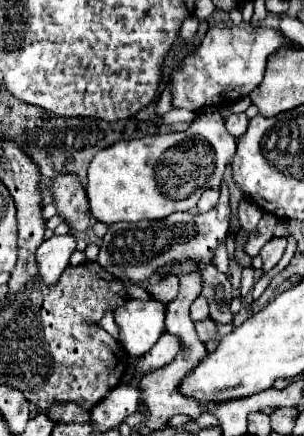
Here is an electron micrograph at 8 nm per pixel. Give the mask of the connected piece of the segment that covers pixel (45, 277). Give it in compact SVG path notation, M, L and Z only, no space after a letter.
M61 235L61 237L51 237L39 245L35 251L35 261L39 269L39 277L31 281L31 285L23 287L25 291L37 289L37 285L55 285L61 277L61 273L69 265L69 257L75 251L75 237L73 235Z

